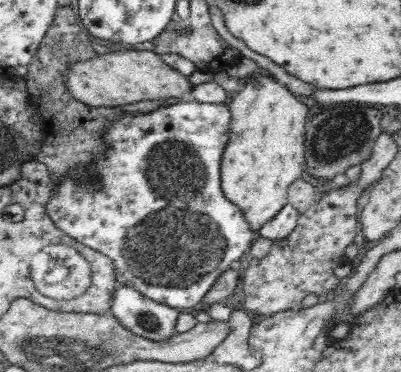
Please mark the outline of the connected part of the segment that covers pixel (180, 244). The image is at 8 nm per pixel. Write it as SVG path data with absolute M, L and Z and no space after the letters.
M191 99L181 100L176 104L170 104L167 107L154 109L152 112L144 114L129 114L123 112L115 120L111 120L105 127L104 132L100 135L105 142L105 153L95 158L90 166L86 167L86 175L100 185L96 190L89 186L87 182L81 182L81 178L65 174L57 185L54 185L54 194L46 203L46 212L52 219L52 222L63 233L69 235L87 247L101 252L103 255L112 259L116 267L116 280L119 285L131 286L132 289L139 290L145 297L151 301L161 302L161 305L172 306L173 309L180 311L196 312L203 309L203 297L209 292L214 285L215 280L221 274L225 273L231 267L233 261L239 261L245 251L251 248L252 244L258 239L259 233L249 225L245 220L241 208L225 197L225 192L221 188L221 160L222 154L226 149L230 139L231 112L225 104L206 104Z

